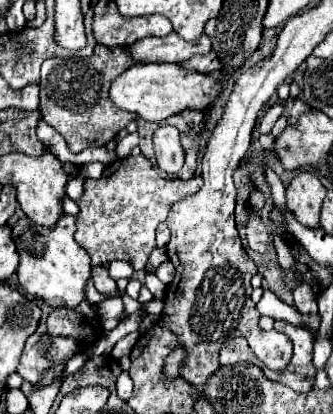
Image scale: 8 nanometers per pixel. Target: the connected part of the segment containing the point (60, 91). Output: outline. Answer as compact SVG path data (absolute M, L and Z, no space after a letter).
M95 45L95 51L89 59L77 59L77 57L67 57L67 59L47 59L41 67L41 113L43 119L59 133L63 135L63 139L67 141L67 147L73 153L81 153L87 147L103 147L107 145L121 129L125 129L125 125L133 119L137 119L135 113L127 113L121 111L117 107L113 107L113 103L109 101L109 85L111 81L123 73L127 67L135 65L135 61L131 57L127 57L127 53L123 53L121 47L105 47L105 45Z

